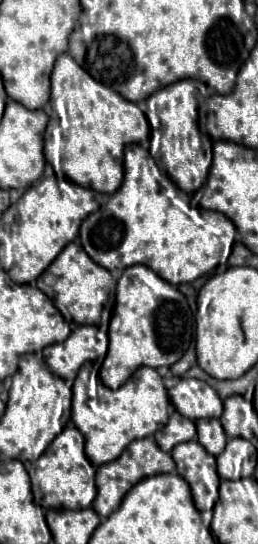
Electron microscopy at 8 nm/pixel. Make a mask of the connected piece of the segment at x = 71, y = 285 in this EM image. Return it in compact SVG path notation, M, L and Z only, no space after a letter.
M71 241L57 255L57 259L49 265L49 269L37 279L37 287L47 297L53 299L57 308L67 307L73 321L79 325L97 325L99 323L103 303L109 297L109 285L111 283L113 283L113 277L109 275L109 271L105 267L97 265L95 261L91 261L91 257L81 249L79 241Z

